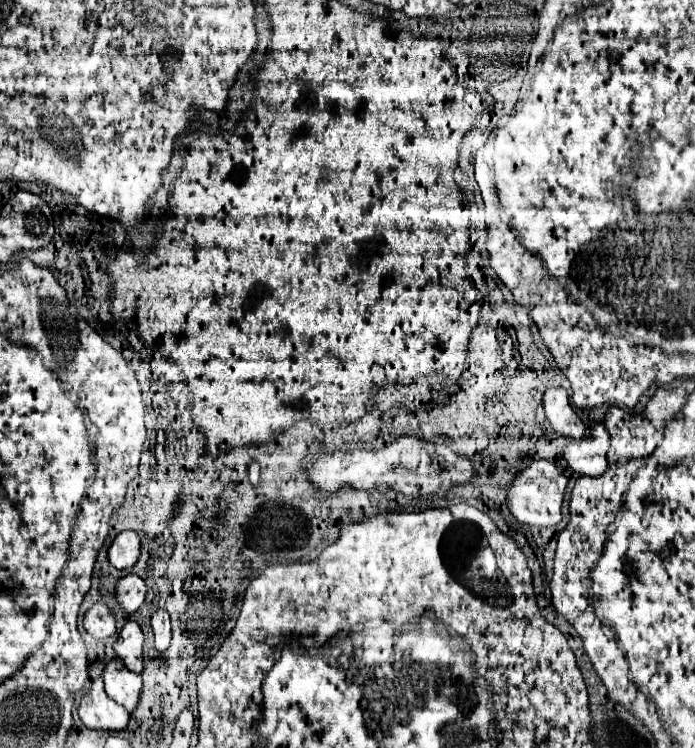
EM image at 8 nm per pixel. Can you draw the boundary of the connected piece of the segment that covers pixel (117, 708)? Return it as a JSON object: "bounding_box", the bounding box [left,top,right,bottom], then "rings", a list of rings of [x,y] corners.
{"bounding_box":[78,679,130,731],"rings":[[[96,679],[90,691],[82,697],[78,715],[88,729],[100,731],[122,731],[130,721],[130,713],[106,695],[102,679]]]}

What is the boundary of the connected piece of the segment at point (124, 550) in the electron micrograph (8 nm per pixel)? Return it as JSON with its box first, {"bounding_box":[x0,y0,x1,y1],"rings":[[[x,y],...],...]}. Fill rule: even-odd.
{"bounding_box":[108,531,140,569],"rings":[[[122,531],[108,547],[108,561],[116,569],[130,569],[140,557],[140,537],[136,531]]]}

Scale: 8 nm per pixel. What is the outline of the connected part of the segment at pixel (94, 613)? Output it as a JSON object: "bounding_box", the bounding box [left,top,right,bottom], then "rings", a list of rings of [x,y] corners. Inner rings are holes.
{"bounding_box":[84,603,116,639],"rings":[[[94,603],[84,615],[84,629],[98,639],[106,639],[114,635],[116,621],[114,621],[112,611],[104,603]]]}

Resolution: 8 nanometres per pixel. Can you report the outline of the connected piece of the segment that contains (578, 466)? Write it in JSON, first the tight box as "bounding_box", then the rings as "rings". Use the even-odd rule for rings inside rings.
{"bounding_box":[564,423,610,475],"rings":[[[598,423],[590,437],[566,445],[564,459],[578,475],[600,475],[608,465],[606,449],[610,449],[610,435],[604,429],[604,423]]]}

